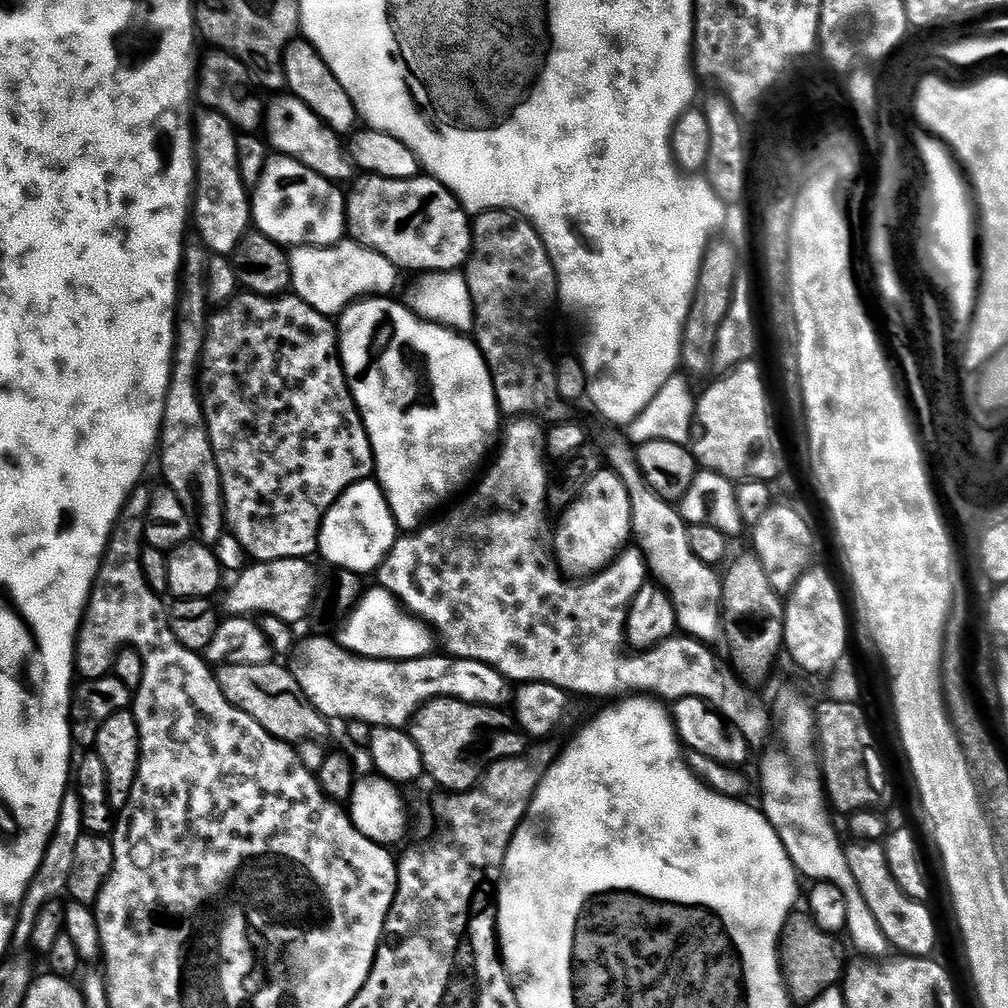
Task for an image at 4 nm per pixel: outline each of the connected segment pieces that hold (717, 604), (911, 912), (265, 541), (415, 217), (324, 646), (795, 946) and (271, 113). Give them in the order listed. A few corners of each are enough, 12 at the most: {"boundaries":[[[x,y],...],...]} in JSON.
{"boundaries":[[[630,447],[606,460],[626,482],[632,536],[670,594],[683,635],[722,640],[724,586],[690,550],[675,503]],[[852,842],[850,874],[889,945],[931,957],[936,920],[910,898],[885,845]],[[301,296],[208,321],[204,417],[229,533],[317,555],[376,455]],[[367,174],[346,232],[405,273],[455,272],[472,220],[442,182]],[[293,647],[302,694],[332,722],[407,729],[432,700],[513,703],[497,668],[447,654],[368,660]],[[793,911],[780,935],[789,996],[810,1006],[846,975],[845,941]],[[291,94],[267,101],[267,143],[322,178],[351,181],[341,137]]]}

